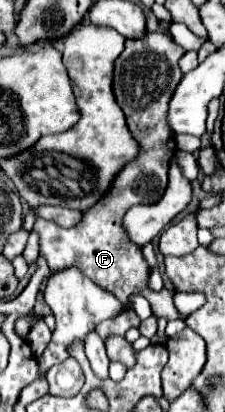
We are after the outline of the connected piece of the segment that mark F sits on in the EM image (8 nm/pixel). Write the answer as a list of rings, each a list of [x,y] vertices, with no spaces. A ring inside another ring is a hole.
[[[145,33],[143,39],[125,41],[125,49],[115,63],[113,91],[119,107],[127,117],[129,131],[141,143],[141,155],[139,159],[123,167],[123,171],[113,181],[111,191],[103,197],[103,201],[99,201],[95,207],[83,213],[83,219],[77,227],[63,229],[45,219],[37,219],[35,223],[35,231],[39,233],[41,239],[39,241],[41,255],[47,259],[51,273],[63,271],[67,267],[75,267],[83,275],[87,275],[93,283],[113,293],[123,303],[123,313],[119,313],[119,317],[97,325],[97,333],[99,337],[103,337],[103,341],[111,335],[125,335],[131,327],[135,327],[137,315],[129,305],[129,295],[133,293],[143,295],[151,303],[155,317],[165,317],[167,321],[181,319],[179,311],[175,309],[173,297],[167,289],[155,293],[147,287],[147,279],[149,279],[147,263],[139,247],[127,241],[127,235],[121,229],[121,219],[125,211],[137,203],[149,205],[159,201],[167,187],[167,169],[175,153],[175,139],[167,125],[167,107],[175,93],[175,87],[183,77],[179,69],[179,59],[183,55],[185,49],[163,33]]]

